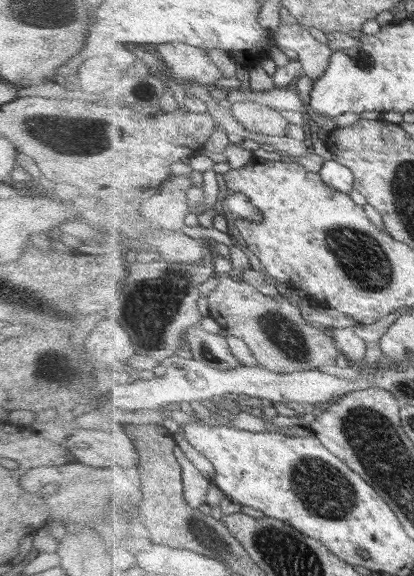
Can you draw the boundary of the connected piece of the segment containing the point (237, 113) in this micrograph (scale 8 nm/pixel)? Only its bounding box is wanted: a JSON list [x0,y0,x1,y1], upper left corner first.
[230,99,289,135]

